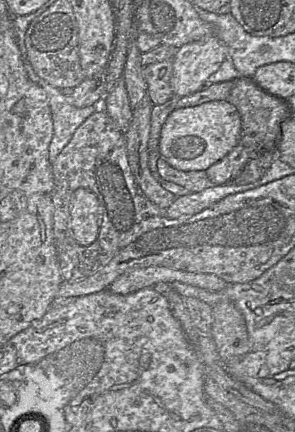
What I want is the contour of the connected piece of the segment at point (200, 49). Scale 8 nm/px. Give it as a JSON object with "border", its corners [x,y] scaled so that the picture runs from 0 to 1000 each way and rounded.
{"border":[[[712,83],[614,106],[583,137],[576,197],[600,227],[654,218],[705,194],[705,181],[729,169],[773,134],[773,113],[736,86]]]}

